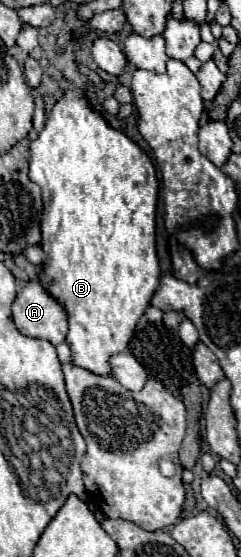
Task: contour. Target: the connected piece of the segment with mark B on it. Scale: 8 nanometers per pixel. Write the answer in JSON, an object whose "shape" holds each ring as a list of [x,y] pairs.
{"shape":[[[64,92],[56,102],[38,140],[30,144],[30,180],[42,190],[42,250],[46,262],[38,272],[42,288],[66,310],[72,364],[98,376],[112,376],[110,358],[126,352],[134,328],[150,298],[158,290],[160,264],[156,258],[154,218],[158,180],[150,158],[128,136],[114,130],[100,118],[80,92]]]}

